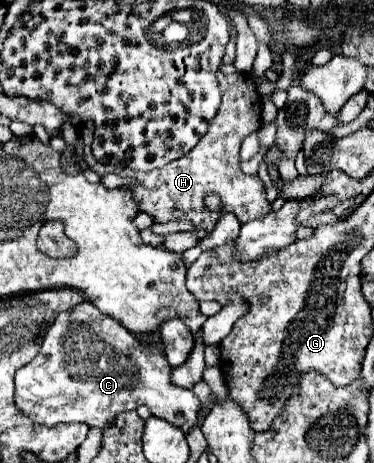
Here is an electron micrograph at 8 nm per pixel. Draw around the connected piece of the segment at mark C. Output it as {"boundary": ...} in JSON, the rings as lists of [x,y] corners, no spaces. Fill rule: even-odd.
{"boundary":[[[84,300],[72,310],[60,312],[42,342],[40,354],[16,372],[16,408],[42,426],[84,422],[108,428],[122,412],[148,406],[158,418],[168,420],[188,434],[198,426],[202,404],[198,396],[170,382],[170,364],[164,354],[142,344],[118,320]]]}

